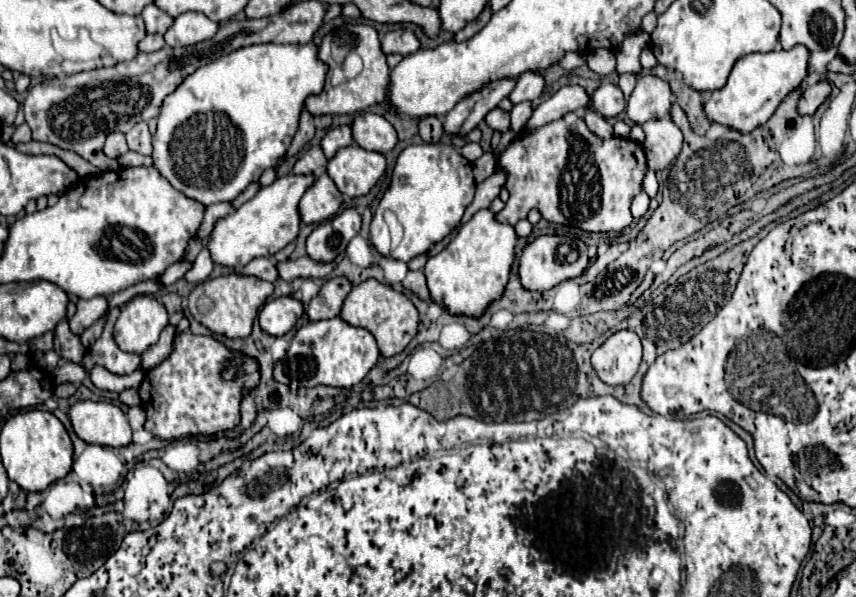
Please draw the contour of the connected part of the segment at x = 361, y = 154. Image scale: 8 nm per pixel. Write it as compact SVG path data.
M360 146L342 148L328 162L328 176L344 196L366 196L386 172L388 162L384 154L370 152Z

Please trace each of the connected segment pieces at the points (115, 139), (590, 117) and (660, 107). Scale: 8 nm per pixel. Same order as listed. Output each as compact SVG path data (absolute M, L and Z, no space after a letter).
M114 132L106 138L106 144L104 144L104 154L108 158L120 158L122 154L128 152L128 146L126 146L126 138L122 132Z
M584 110L584 122L586 122L586 126L596 134L596 136L600 136L600 138L612 138L614 136L614 132L612 132L612 124L606 120L606 118L602 118L596 110Z
M640 76L632 96L628 98L626 114L632 122L644 124L650 120L670 116L672 90L670 84L658 76Z

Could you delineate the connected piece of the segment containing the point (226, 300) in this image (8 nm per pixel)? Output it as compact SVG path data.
M232 272L214 280L200 282L188 296L188 310L200 324L204 324L218 336L246 338L252 332L252 324L258 316L258 310L266 304L266 298L272 292L274 284L258 280L254 276L238 276Z

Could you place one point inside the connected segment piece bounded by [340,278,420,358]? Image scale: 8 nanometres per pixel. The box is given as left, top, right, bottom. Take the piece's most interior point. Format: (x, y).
(389, 316)

